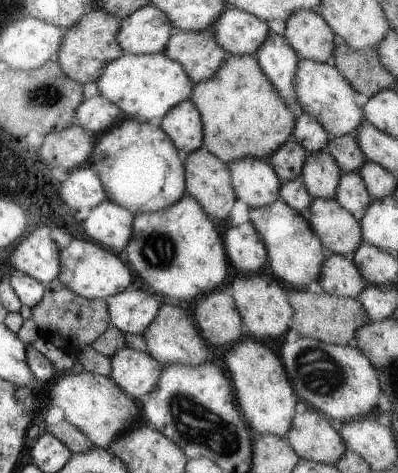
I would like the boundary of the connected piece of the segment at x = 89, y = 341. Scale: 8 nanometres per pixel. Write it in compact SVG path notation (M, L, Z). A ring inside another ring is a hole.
M59 279L52 280L45 286L42 301L32 309L31 319L39 324L41 336L45 341L75 356L83 347L92 345L101 338L110 328L105 300L87 300L77 296Z

